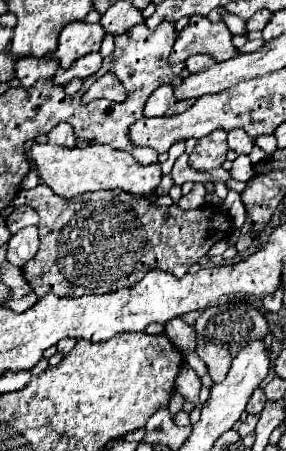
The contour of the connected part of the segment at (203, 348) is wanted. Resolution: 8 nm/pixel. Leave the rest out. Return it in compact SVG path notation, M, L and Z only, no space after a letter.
M228 297L204 309L204 313L196 319L194 329L198 335L196 353L206 363L208 375L212 377L214 383L220 383L226 377L232 359L236 357L236 353L242 347L248 347L250 341L264 339L268 335L268 323L264 319L264 311L260 309L260 301L258 299L240 299L240 297L236 299Z

